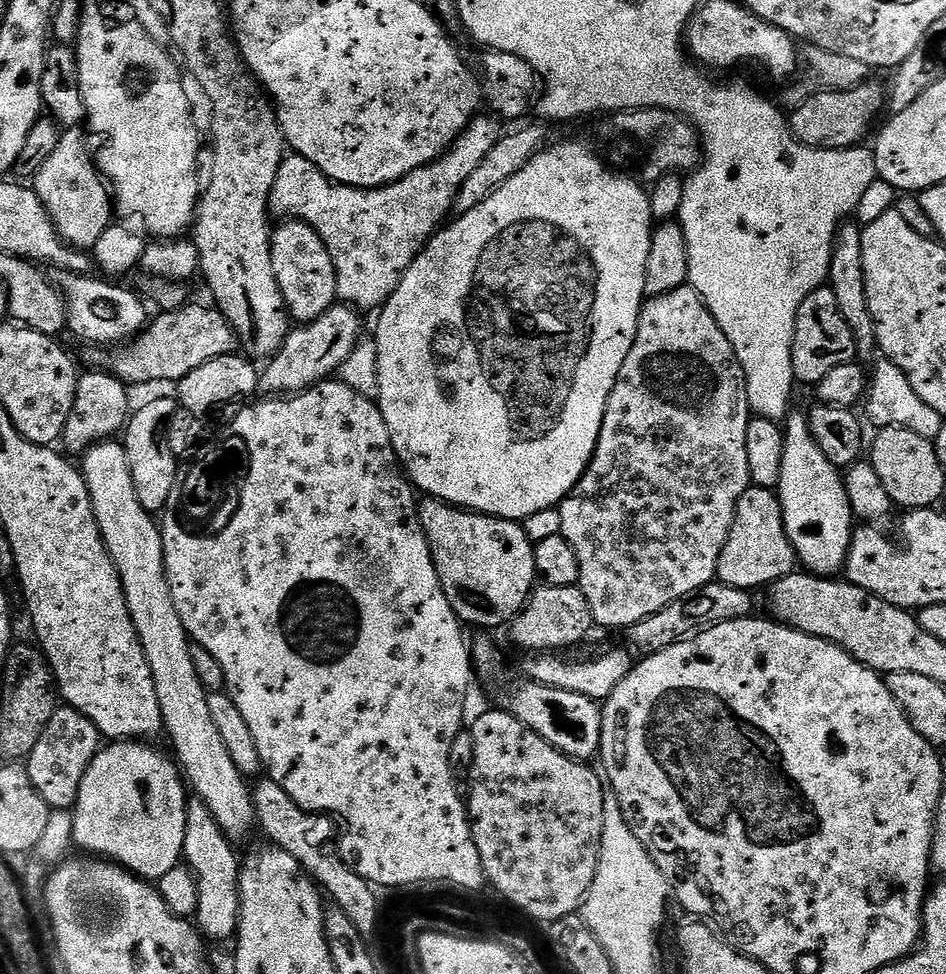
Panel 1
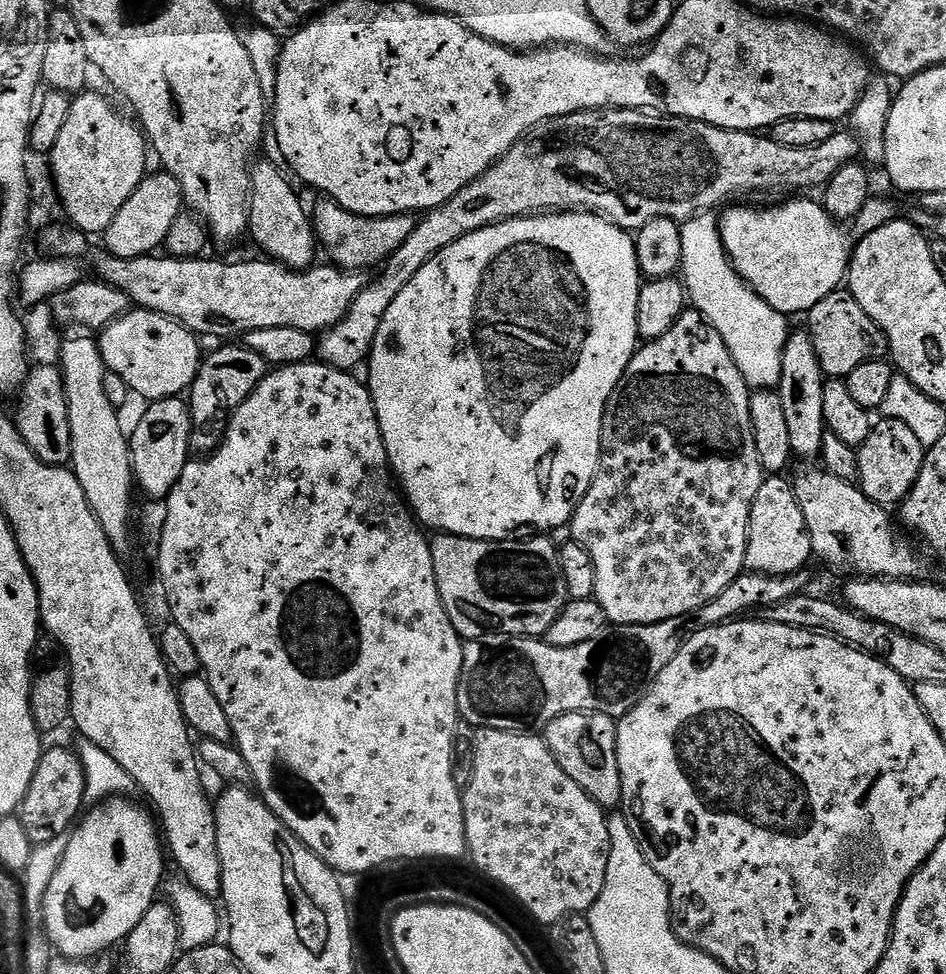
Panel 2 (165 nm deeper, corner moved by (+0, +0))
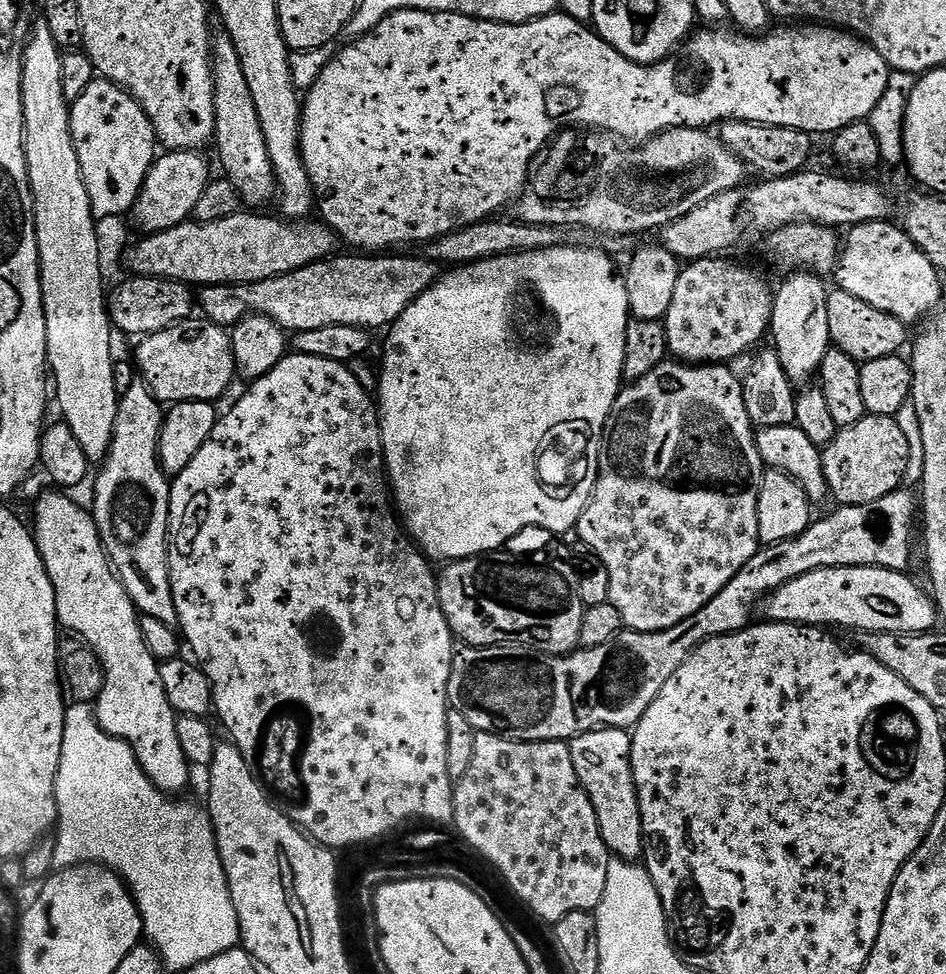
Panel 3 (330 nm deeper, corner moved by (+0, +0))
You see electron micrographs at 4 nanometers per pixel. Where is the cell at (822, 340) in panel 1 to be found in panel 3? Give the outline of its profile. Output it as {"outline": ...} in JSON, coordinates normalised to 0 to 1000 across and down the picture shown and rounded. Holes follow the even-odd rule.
{"outline":[[[887,295],[875,301],[873,323],[877,330],[879,356],[899,363],[899,368],[903,368],[908,375],[924,372],[924,368],[948,364],[961,341],[961,338],[949,326],[932,318],[924,318],[920,310],[911,310],[911,306],[903,306],[903,302]]]}

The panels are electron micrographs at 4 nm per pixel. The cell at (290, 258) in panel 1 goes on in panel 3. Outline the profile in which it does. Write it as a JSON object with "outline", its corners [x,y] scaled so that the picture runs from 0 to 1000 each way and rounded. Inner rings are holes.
{"outline":[[[236,31],[229,32],[224,42],[224,100],[226,101],[226,153],[233,159],[233,168],[237,171],[236,180],[252,195],[255,206],[263,215],[275,216],[278,209],[283,209],[293,200],[292,180],[285,166],[285,154],[281,154],[281,138],[277,138],[277,125],[273,125],[273,113],[268,113],[268,97],[264,97],[264,87],[260,84],[260,76],[256,76],[256,64],[252,60],[252,51],[247,51],[247,43],[243,35]]]}

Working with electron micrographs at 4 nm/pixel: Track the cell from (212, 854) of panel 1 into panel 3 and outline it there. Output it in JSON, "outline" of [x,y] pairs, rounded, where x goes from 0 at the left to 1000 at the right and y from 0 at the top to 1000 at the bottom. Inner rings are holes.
{"outline":[[[54,504],[38,517],[36,549],[57,602],[60,638],[100,667],[110,689],[110,703],[99,720],[101,739],[112,754],[135,761],[163,808],[174,815],[193,814],[190,812],[199,805],[201,785],[188,763],[188,732],[180,725],[175,708],[171,708],[169,682],[154,667],[142,618],[110,566],[96,525],[79,517],[72,510],[75,508]]]}

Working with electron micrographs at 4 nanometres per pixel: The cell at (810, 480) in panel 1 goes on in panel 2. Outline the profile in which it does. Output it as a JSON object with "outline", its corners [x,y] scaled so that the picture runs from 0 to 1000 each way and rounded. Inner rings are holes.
{"outline":[[[838,340],[831,355],[823,358],[822,376],[827,380],[823,405],[831,425],[831,437],[835,441],[835,458],[838,469],[850,472],[866,469],[871,453],[872,438],[869,425],[869,400],[873,389],[865,363],[860,363],[860,351],[856,351],[853,340]]]}

